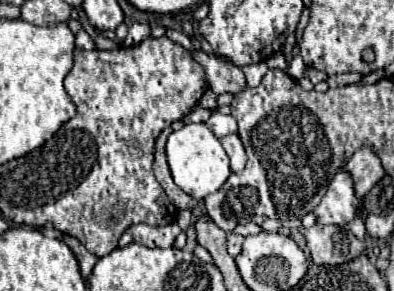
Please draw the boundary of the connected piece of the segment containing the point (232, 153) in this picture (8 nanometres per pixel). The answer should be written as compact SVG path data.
M229 134L225 138L221 138L221 144L231 160L231 170L233 172L241 172L245 168L245 162L247 162L247 156L245 156L245 150L243 150L243 144L239 140L237 134Z

